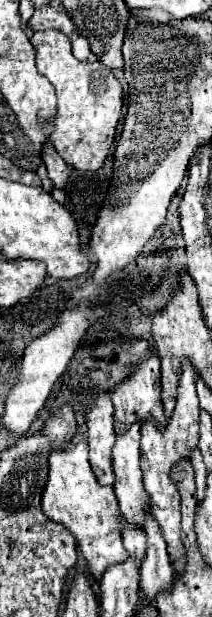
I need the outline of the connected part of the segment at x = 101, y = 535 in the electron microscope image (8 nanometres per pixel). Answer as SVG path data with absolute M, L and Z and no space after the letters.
M66 445L50 453L50 479L42 495L42 511L50 521L62 523L76 539L76 545L86 559L88 573L100 581L110 565L128 559L128 551L122 545L120 509L112 487L104 487L96 481L88 463L88 445Z

